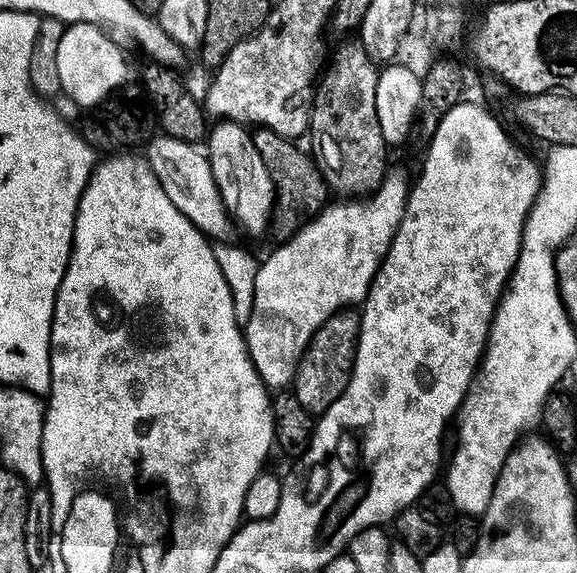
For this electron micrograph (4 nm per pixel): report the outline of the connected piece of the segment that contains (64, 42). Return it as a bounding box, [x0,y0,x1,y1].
[56,23,126,108]

